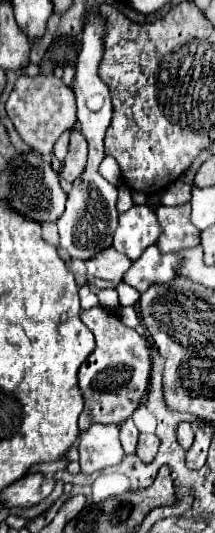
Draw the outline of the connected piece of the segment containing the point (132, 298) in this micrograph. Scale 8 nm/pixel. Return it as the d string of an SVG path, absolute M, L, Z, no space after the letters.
M122 282L116 290L118 290L118 294L120 294L120 306L136 306L136 304L138 304L140 292L134 290L132 286L128 286L128 284Z

